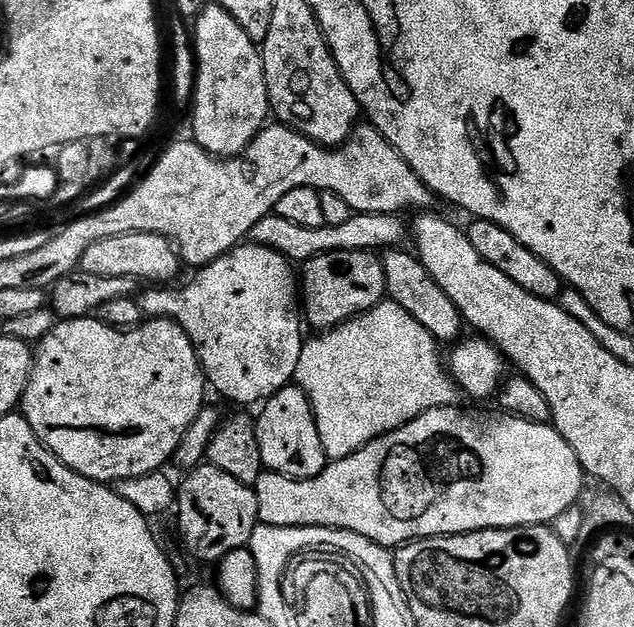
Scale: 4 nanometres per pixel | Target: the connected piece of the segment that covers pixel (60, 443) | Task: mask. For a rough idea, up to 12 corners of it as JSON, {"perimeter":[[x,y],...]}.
{"perimeter":[[70,318],[34,350],[22,413],[62,464],[165,469],[205,409],[169,318]]}

